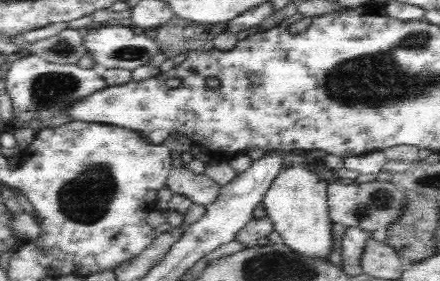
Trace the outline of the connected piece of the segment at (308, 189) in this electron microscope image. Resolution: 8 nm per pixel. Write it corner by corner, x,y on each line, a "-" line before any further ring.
303,164
293,165
288,169
281,169
263,196
262,203
267,212
266,216
272,221
273,229
280,234
286,248
306,258
330,263
329,254
333,251
334,237
327,201
327,185
327,182
321,181
315,172
308,170

